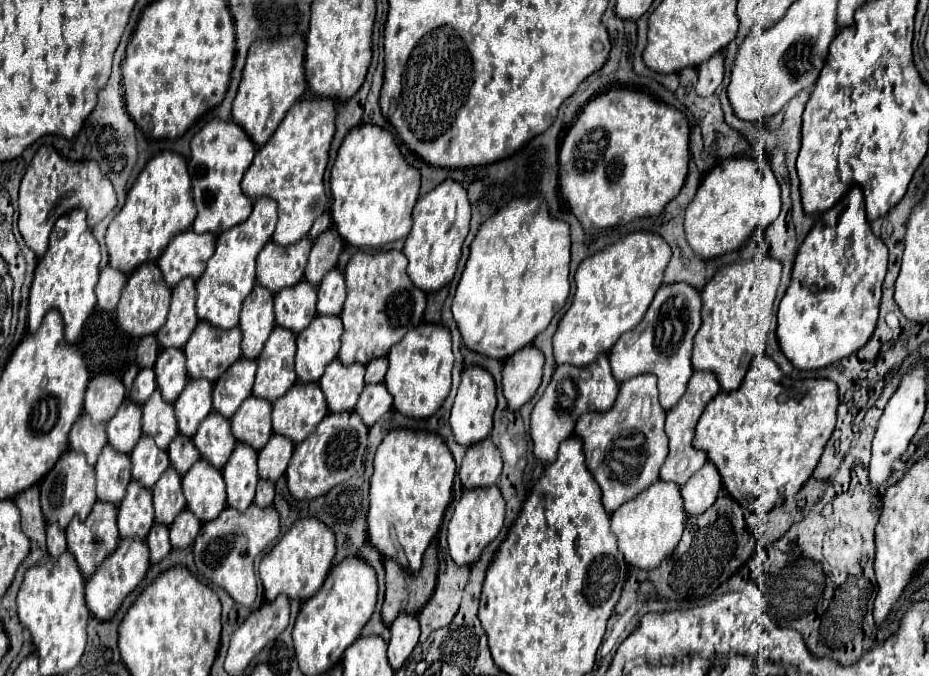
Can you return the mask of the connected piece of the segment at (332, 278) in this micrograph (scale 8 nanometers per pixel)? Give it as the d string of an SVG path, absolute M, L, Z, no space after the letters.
M331 269L319 285L317 313L321 313L321 315L339 315L341 309L343 309L345 297L347 297L345 277L339 269Z

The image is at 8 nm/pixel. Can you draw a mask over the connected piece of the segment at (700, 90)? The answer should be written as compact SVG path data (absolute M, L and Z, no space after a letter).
M715 53L711 59L697 67L699 81L697 81L697 95L707 97L717 91L723 81L723 55Z

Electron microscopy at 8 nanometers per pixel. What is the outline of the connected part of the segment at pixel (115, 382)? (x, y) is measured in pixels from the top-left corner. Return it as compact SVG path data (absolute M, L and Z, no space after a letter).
M97 375L87 385L85 413L89 413L93 417L93 421L107 423L113 417L113 413L119 409L119 405L123 403L123 399L125 399L125 387L123 387L123 383L117 377L113 377L113 375Z

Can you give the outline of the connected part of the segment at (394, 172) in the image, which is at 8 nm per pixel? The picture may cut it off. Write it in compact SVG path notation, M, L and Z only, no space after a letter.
M369 123L353 127L343 139L329 183L333 191L333 225L349 245L381 249L409 235L421 173L405 161L389 131Z

